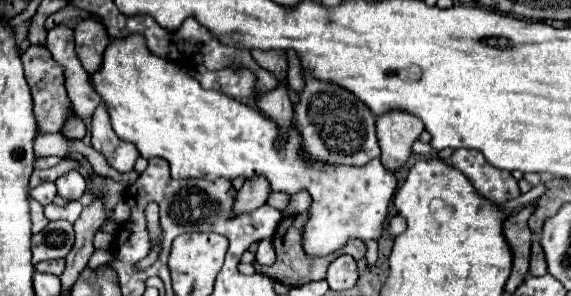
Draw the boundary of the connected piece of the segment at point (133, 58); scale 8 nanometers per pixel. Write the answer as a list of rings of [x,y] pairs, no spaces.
[[[127,36],[119,40],[111,40],[103,66],[99,72],[91,78],[93,88],[103,98],[103,102],[109,108],[113,130],[119,138],[133,142],[143,158],[165,158],[171,166],[171,176],[181,178],[207,178],[207,180],[235,180],[245,178],[251,180],[255,176],[265,176],[271,192],[285,192],[285,194],[297,194],[301,190],[307,190],[311,196],[311,206],[307,210],[309,220],[303,226],[303,250],[309,256],[327,256],[337,250],[341,250],[349,238],[355,240],[379,240],[389,212],[389,202],[397,188],[397,178],[393,172],[385,170],[379,158],[371,160],[369,164],[359,166],[341,166],[341,164],[317,164],[307,158],[303,152],[303,140],[297,132],[295,124],[291,124],[285,144],[275,148],[275,142],[281,140],[283,132],[277,126],[277,122],[269,116],[263,116],[257,108],[247,106],[227,94],[205,90],[201,84],[191,78],[181,66],[177,66],[173,60],[163,60],[153,56],[147,46],[145,38],[141,36]]]

